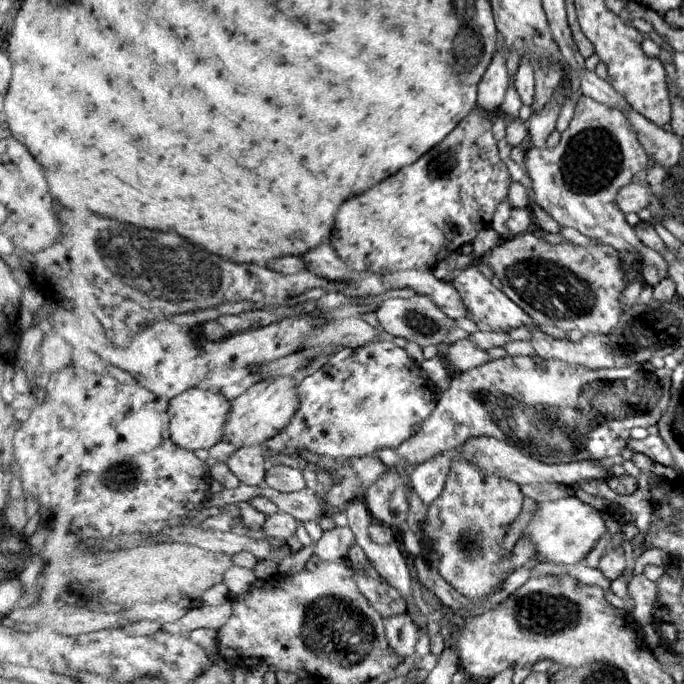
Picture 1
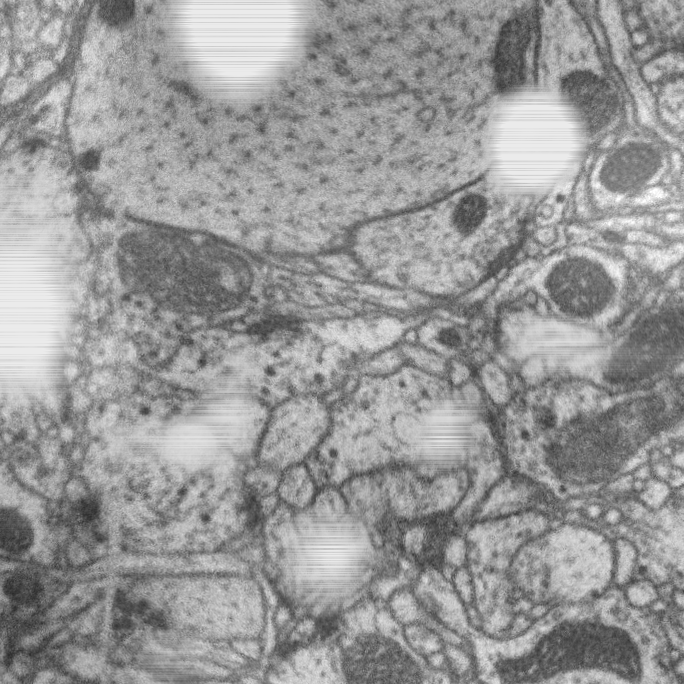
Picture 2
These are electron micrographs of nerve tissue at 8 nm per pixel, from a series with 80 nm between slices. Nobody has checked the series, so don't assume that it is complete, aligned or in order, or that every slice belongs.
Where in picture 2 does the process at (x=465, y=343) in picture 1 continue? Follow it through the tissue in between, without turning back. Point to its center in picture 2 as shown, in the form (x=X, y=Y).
(x=493, y=382)

